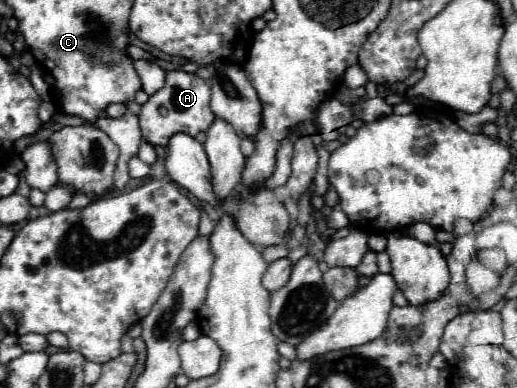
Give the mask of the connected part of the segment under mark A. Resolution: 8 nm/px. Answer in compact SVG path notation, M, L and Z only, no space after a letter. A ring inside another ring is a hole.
M182 70L166 72L164 88L158 90L154 96L150 96L150 100L142 106L138 118L142 136L152 146L168 146L168 140L176 132L196 136L198 132L204 132L216 118L210 110L210 86L204 78L196 74L188 74Z

